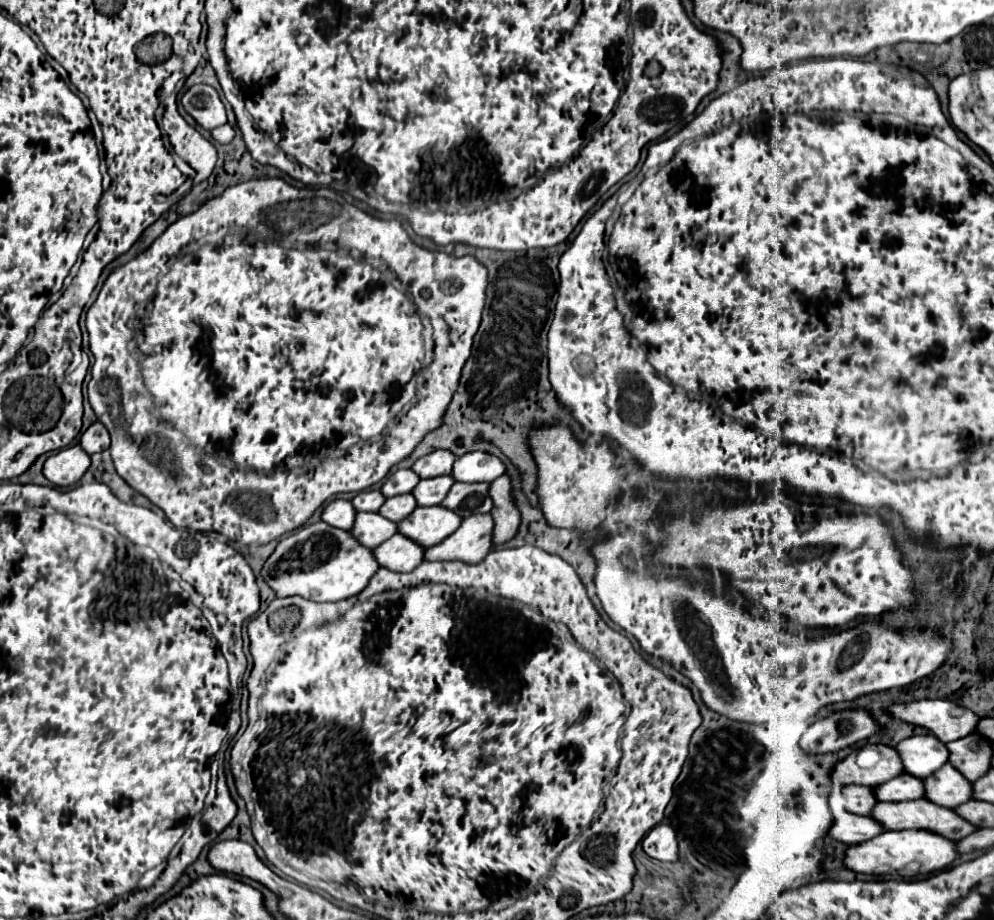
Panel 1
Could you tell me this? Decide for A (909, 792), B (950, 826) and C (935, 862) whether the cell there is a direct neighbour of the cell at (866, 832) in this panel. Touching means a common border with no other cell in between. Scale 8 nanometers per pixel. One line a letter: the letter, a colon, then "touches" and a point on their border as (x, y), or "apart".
A: apart
B: touches (879, 822)
C: touches (868, 839)

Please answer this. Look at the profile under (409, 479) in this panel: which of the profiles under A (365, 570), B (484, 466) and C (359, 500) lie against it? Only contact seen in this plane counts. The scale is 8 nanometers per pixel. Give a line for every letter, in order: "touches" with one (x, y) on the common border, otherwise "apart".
A: apart
B: apart
C: touches (382, 493)

